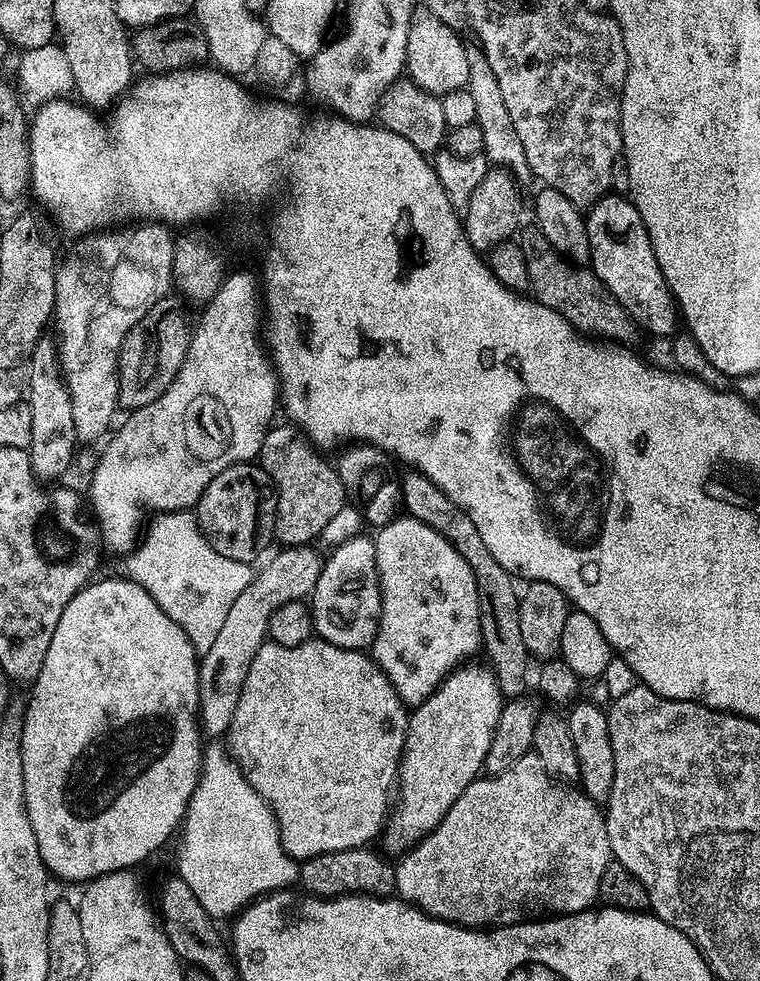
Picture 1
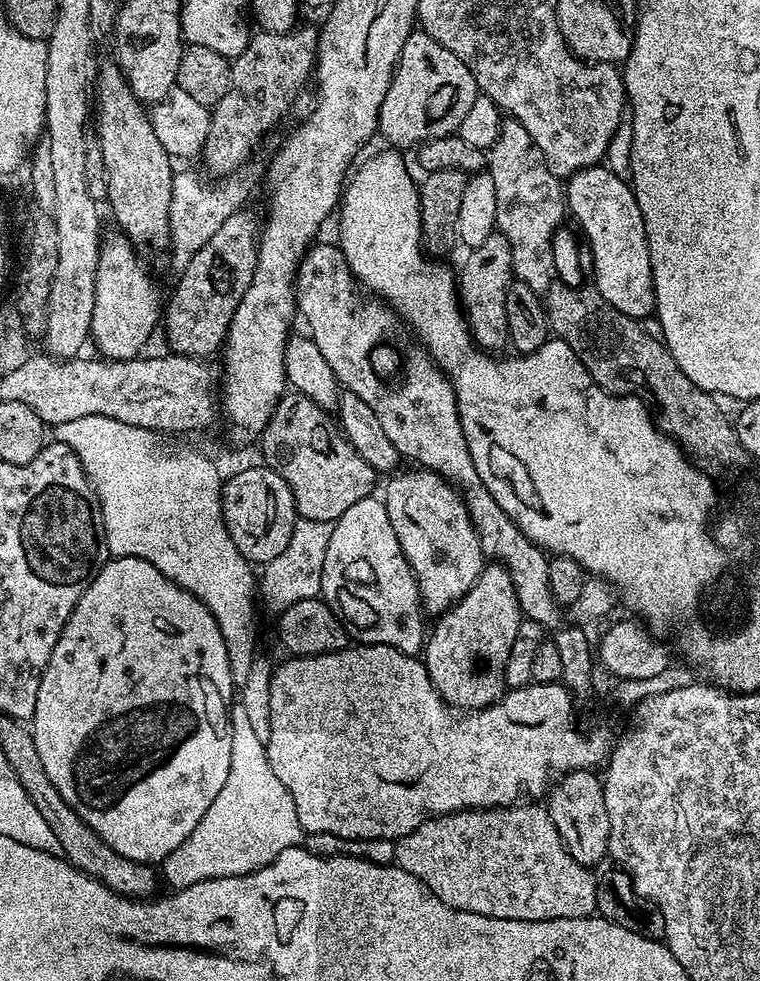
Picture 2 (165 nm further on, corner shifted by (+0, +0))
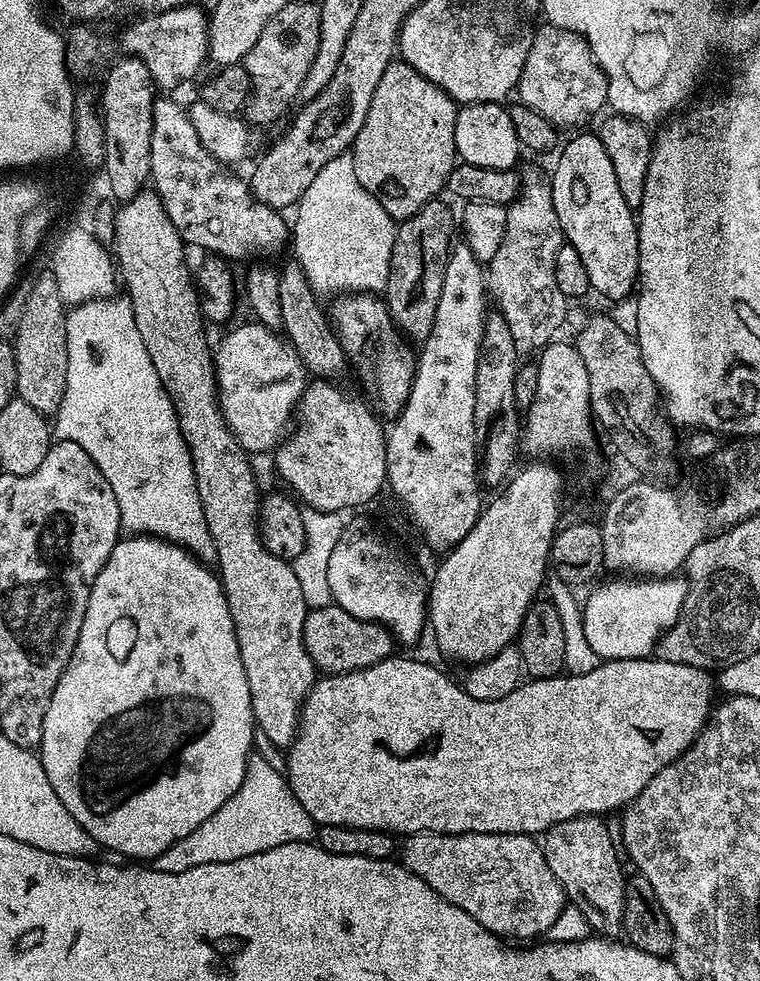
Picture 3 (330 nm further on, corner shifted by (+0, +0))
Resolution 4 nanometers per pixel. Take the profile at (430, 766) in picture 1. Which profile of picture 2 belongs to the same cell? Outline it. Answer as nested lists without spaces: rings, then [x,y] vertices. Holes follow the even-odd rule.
[[[489,563],[480,571],[480,577],[472,589],[437,620],[440,621],[433,628],[431,625],[430,635],[422,649],[422,659],[438,694],[456,710],[477,710],[495,704],[506,691],[504,667],[522,621],[518,598],[514,594],[514,582],[510,582],[508,571],[501,564]]]

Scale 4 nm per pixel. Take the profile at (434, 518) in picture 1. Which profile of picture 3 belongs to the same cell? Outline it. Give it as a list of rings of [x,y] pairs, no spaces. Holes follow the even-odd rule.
[[[290,262],[284,269],[279,269],[278,275],[278,300],[282,306],[283,333],[295,348],[296,355],[304,363],[305,369],[313,377],[323,378],[329,382],[335,381],[335,376],[343,368],[349,367],[348,357],[344,355],[340,339],[336,336],[325,309],[324,312],[320,309],[320,300],[308,284],[307,274],[298,263]]]

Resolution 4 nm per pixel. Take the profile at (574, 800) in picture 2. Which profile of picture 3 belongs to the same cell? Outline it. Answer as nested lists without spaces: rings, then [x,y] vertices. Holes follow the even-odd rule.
[[[589,814],[558,822],[543,833],[542,847],[550,870],[554,870],[554,878],[564,887],[565,897],[572,902],[585,900],[594,911],[616,922],[624,912],[626,875],[616,857],[617,841],[614,836],[612,841],[607,826],[600,820],[603,819],[599,815]]]

